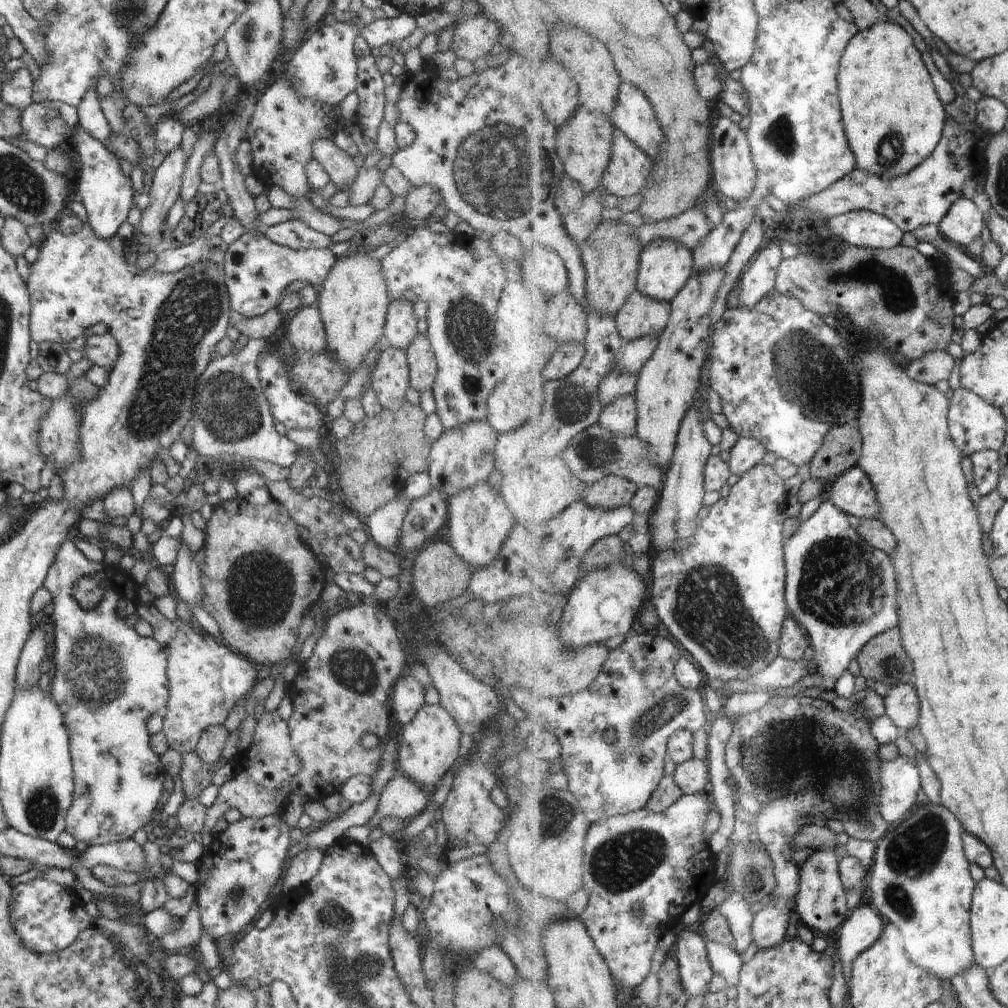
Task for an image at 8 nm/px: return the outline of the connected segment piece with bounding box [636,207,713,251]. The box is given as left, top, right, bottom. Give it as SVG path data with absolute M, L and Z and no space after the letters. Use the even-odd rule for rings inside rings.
M696 207L672 220L647 222L645 225L636 227L636 234L640 234L640 240L646 246L660 238L676 238L678 242L684 242L684 246L688 246L693 251L712 232L712 224L710 224L708 216Z

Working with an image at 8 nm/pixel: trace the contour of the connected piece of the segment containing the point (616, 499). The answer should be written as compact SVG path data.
M610 475L591 485L585 501L592 506L602 506L604 510L616 510L630 505L639 487L636 482L621 475Z

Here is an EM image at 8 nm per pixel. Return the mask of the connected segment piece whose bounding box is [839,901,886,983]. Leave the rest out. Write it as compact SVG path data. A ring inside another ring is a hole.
M868 901L853 911L841 928L840 958L847 983L853 978L854 963L860 954L870 950L884 934L886 920Z

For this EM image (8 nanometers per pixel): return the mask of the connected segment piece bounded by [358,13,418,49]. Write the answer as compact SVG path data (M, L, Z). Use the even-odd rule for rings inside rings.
M400 13L397 17L376 19L374 22L362 26L358 37L362 37L373 49L408 38L417 26L415 17Z

